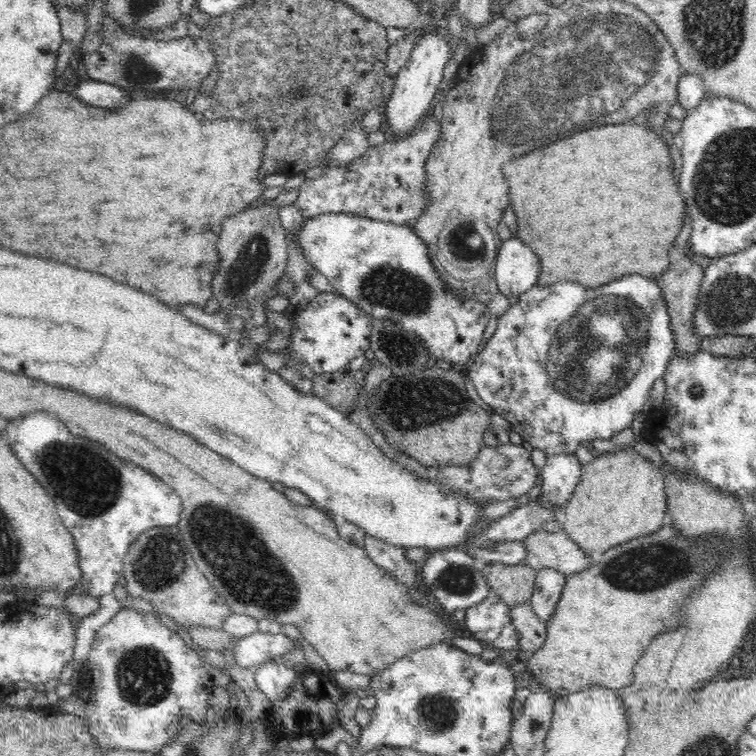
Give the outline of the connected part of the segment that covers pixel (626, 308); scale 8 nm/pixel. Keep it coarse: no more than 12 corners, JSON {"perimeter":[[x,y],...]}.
{"perimeter":[[638,274],[536,286],[468,378],[549,457],[630,428],[675,354]]}

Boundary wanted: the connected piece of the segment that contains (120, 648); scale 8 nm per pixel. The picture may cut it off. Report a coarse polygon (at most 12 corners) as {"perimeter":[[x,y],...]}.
{"perimeter":[[153,611],[96,632],[78,693],[101,749],[156,755],[214,683]]}

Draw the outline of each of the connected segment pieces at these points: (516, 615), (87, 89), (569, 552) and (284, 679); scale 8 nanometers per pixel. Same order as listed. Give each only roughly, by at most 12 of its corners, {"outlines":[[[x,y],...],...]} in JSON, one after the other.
{"outlines":[[[530,602],[509,615],[520,635],[517,648],[535,651],[546,642],[546,623]],[[88,80],[73,86],[76,96],[98,108],[128,104],[114,84]],[[543,528],[524,540],[524,564],[566,575],[593,564],[563,532]],[[267,660],[253,669],[270,701],[285,699],[298,673]]]}

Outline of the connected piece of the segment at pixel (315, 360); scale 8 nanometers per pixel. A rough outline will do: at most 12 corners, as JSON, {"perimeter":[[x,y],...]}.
{"perimeter":[[319,293],[292,321],[296,365],[344,371],[370,348],[370,320]]}

